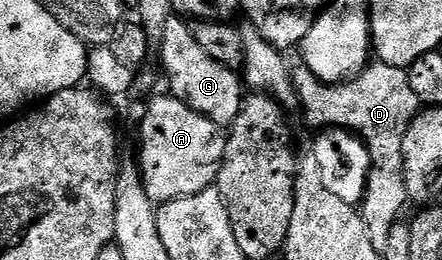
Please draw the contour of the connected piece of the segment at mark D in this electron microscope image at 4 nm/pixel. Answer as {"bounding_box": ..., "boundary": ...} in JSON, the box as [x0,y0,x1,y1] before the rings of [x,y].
{"bounding_box":[292,61,420,244],"boundary":[[[371,61],[349,82],[321,82],[305,64],[292,74],[294,91],[298,93],[300,110],[315,128],[338,126],[350,130],[361,138],[370,153],[370,177],[360,213],[366,222],[370,238],[376,244],[384,244],[388,232],[399,221],[401,212],[408,206],[404,188],[404,136],[420,109],[416,92],[408,84],[406,70],[401,66]]]}

